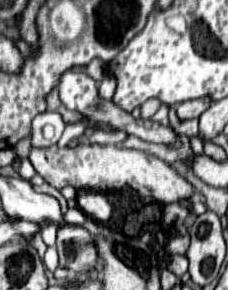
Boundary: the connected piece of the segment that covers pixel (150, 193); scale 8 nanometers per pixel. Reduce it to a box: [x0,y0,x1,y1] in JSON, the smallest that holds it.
[29,143,193,203]

